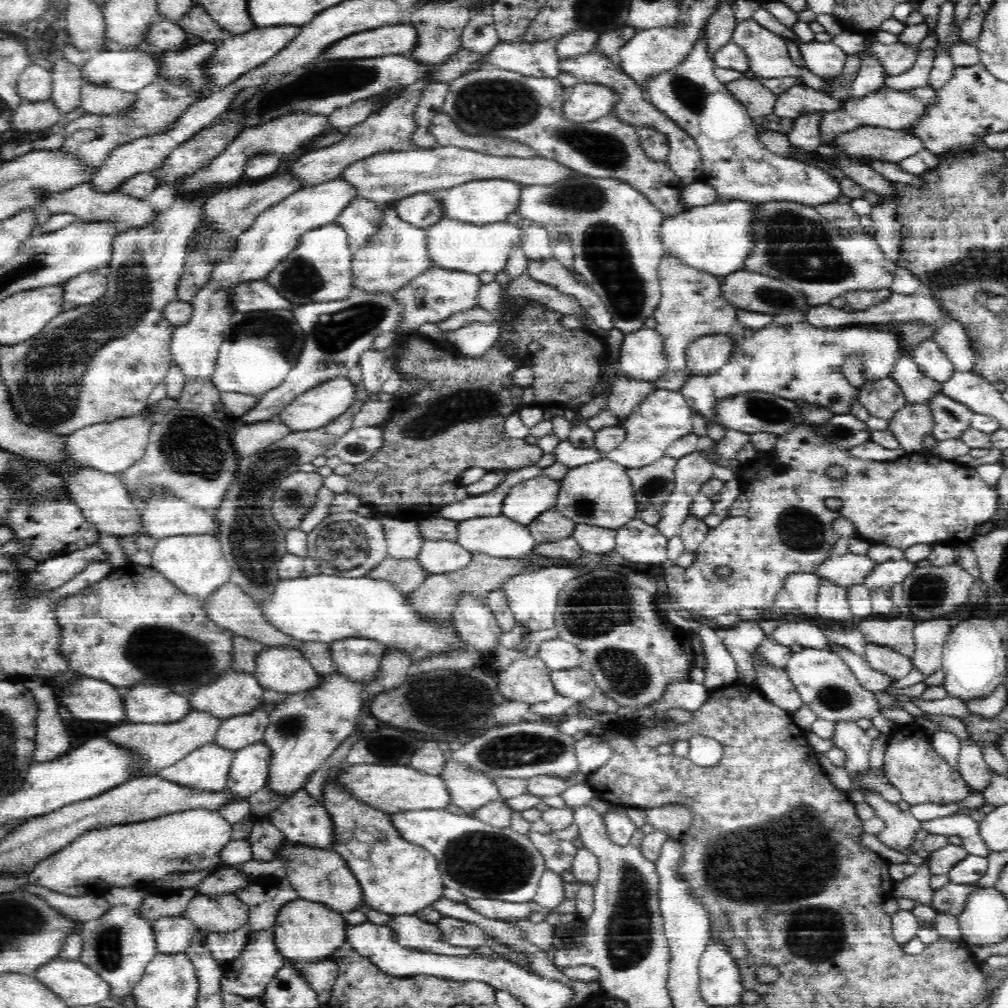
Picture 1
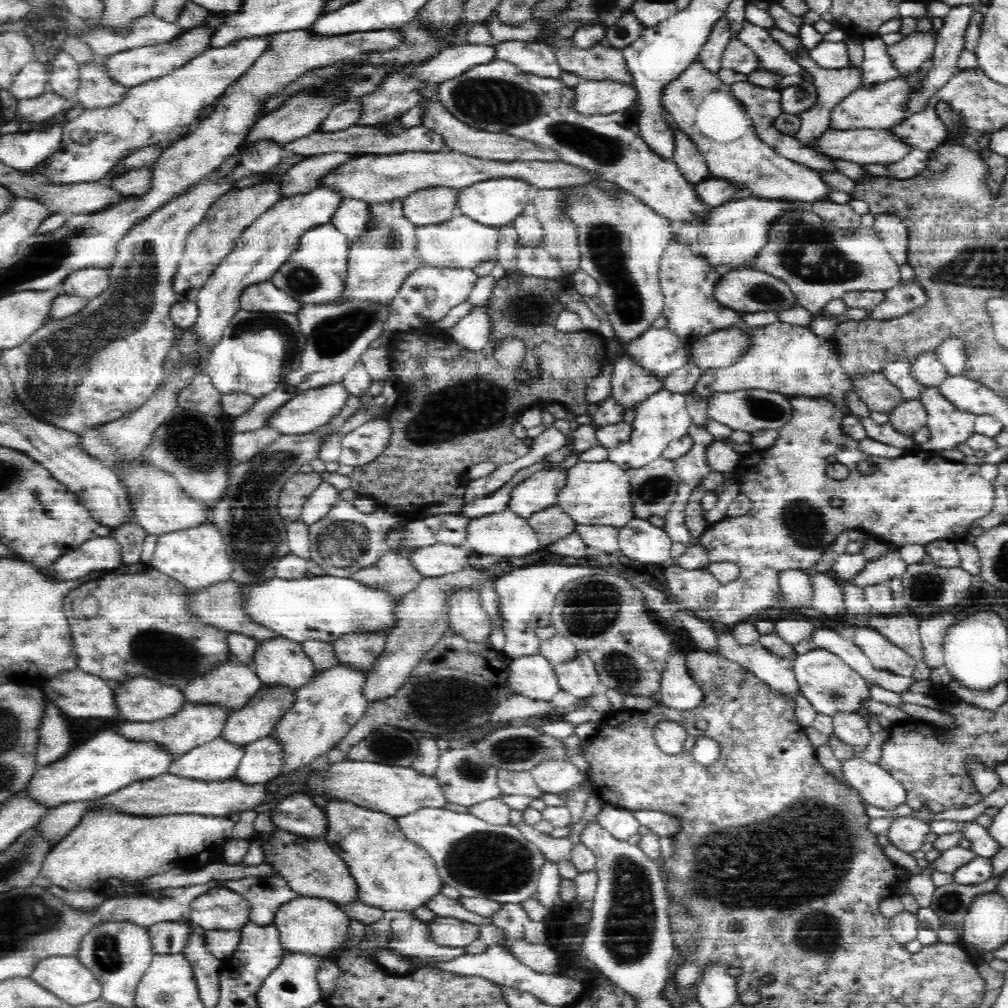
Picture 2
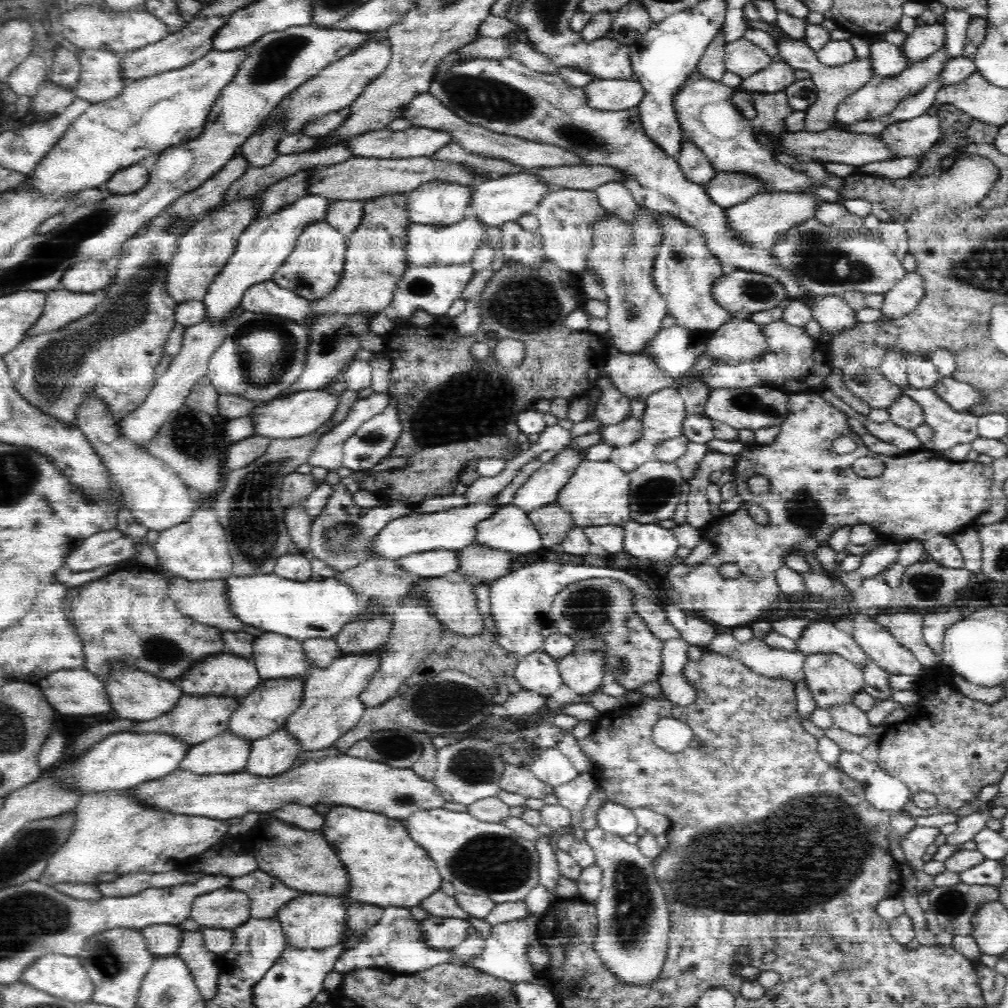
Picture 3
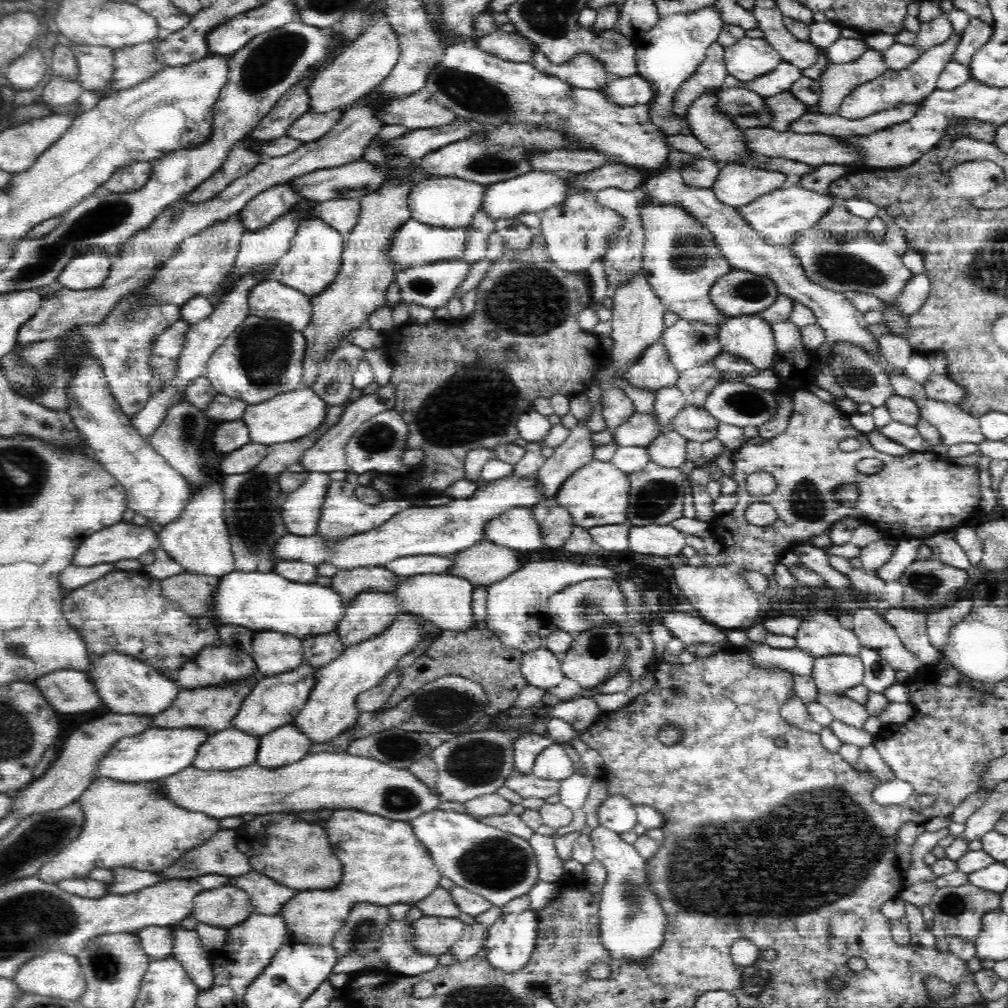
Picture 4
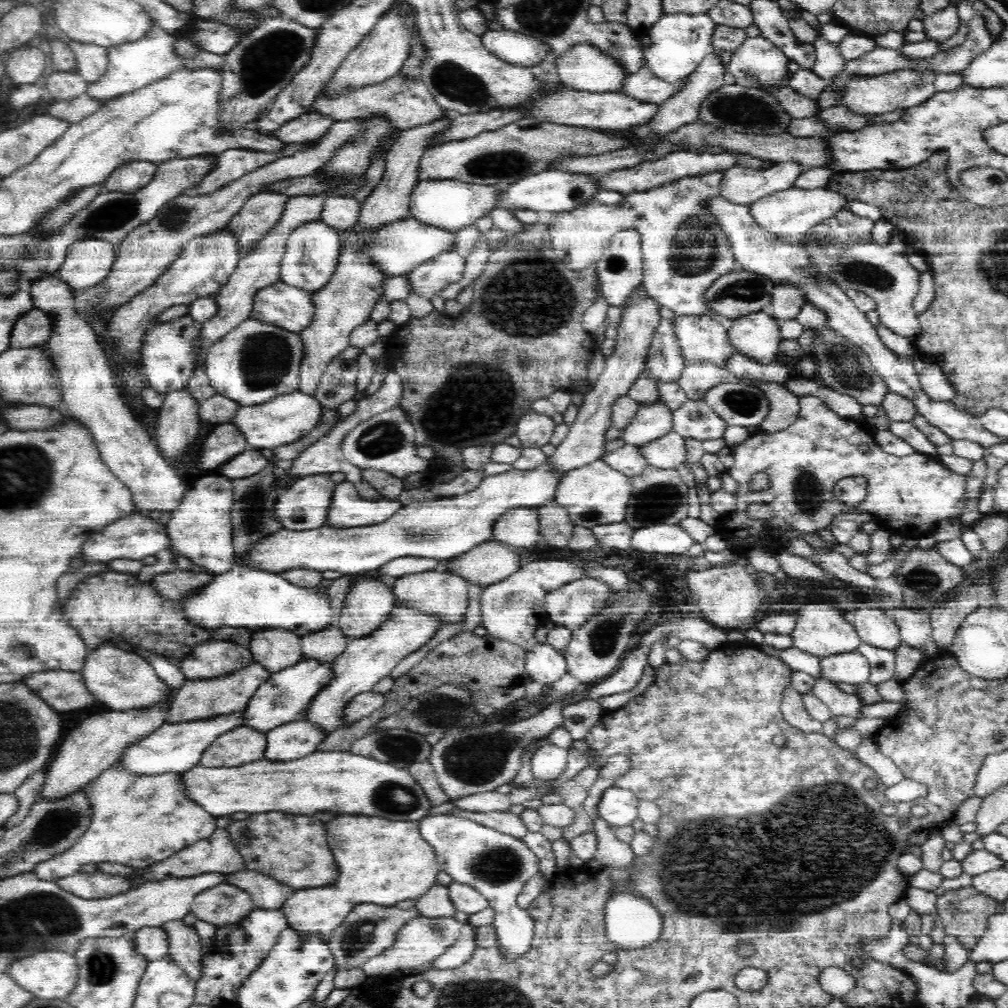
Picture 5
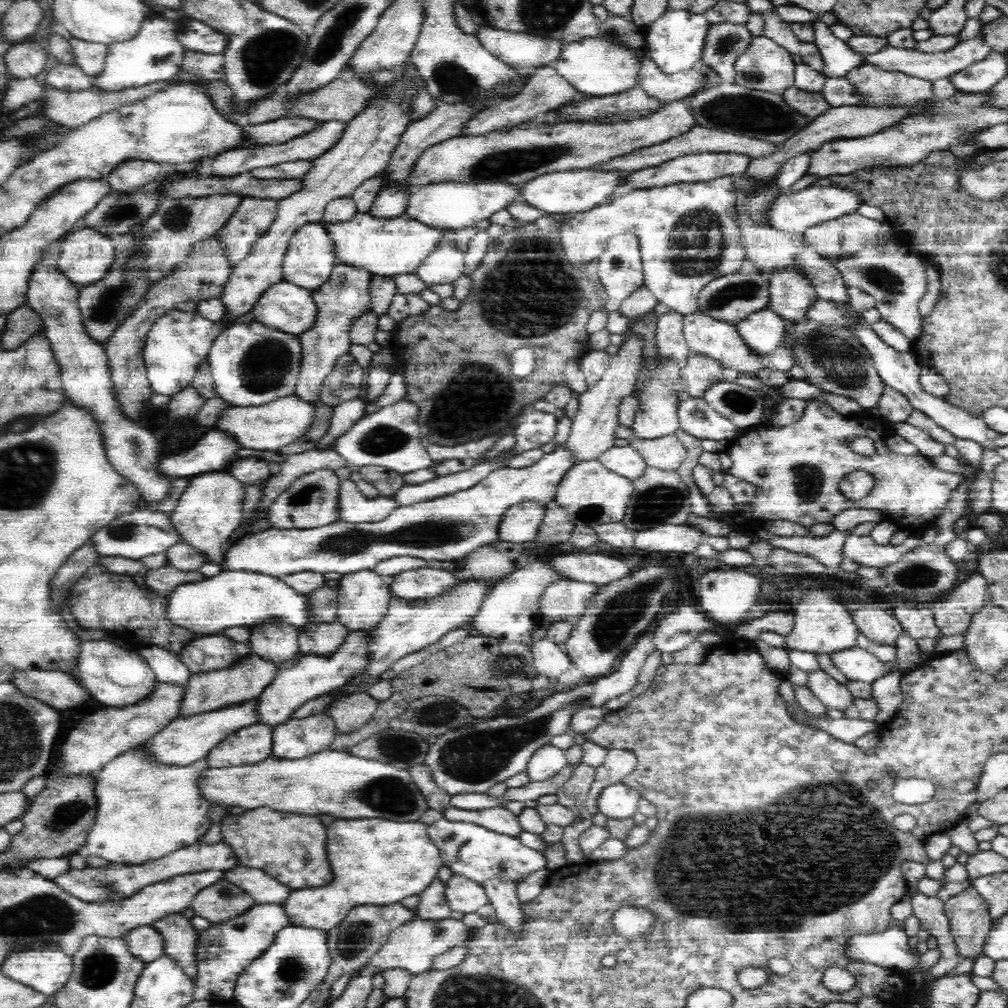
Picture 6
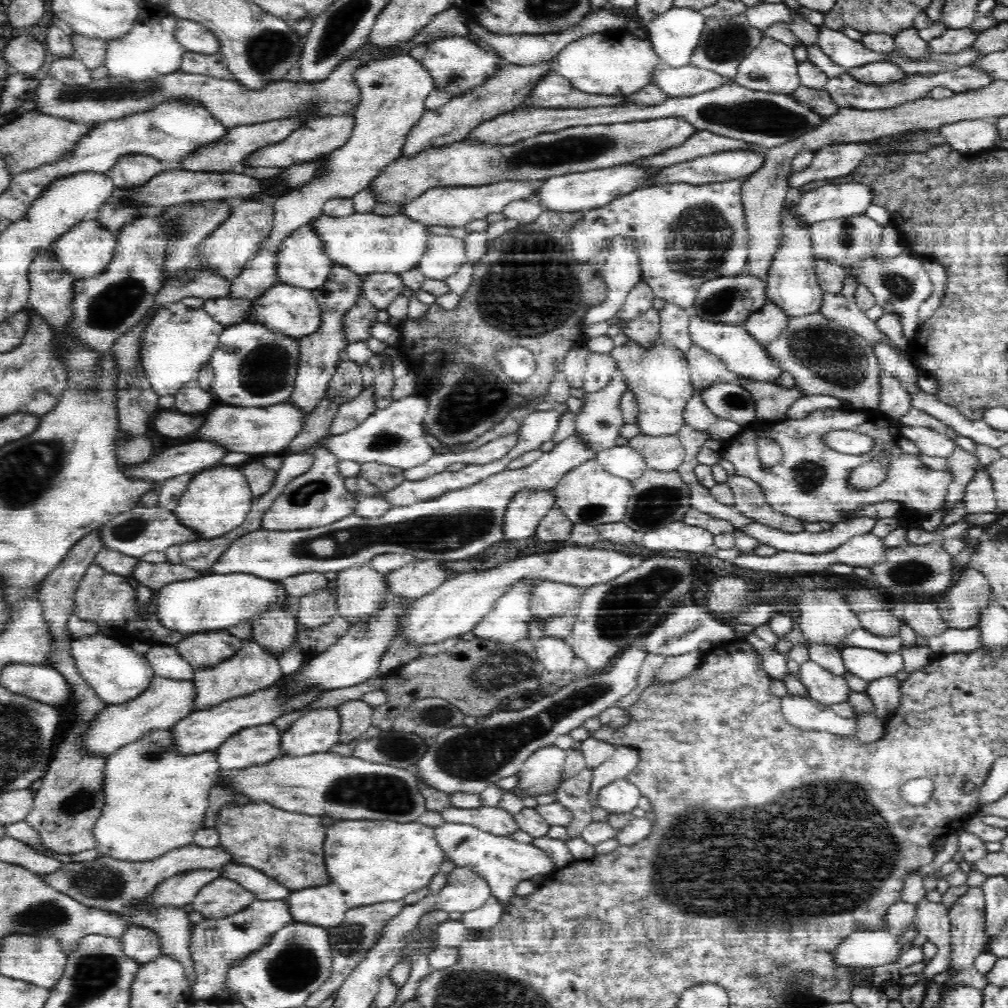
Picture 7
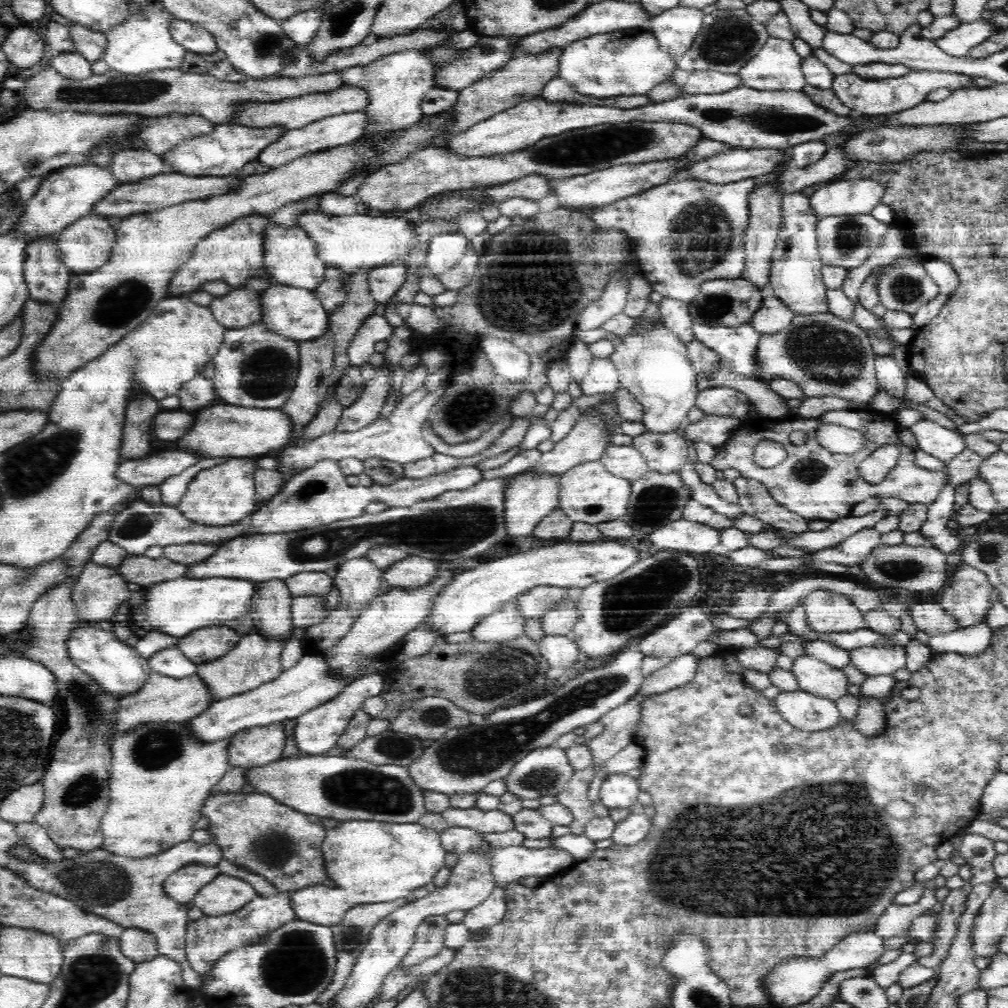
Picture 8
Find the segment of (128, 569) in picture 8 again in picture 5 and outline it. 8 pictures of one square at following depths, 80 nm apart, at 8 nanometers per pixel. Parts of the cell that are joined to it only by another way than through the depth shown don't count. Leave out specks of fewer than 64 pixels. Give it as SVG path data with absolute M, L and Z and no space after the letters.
M171 570L169 573L158 573L150 581L151 586L165 598L176 603L182 602L182 598L192 592L192 589L198 589L212 581L215 575L207 572L193 572L189 570Z

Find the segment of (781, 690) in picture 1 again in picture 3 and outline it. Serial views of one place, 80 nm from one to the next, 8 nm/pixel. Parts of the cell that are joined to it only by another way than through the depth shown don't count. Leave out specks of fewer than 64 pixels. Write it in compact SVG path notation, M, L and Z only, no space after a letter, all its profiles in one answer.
M730 630L718 632L704 650L740 660L745 665L755 667L762 676L782 676L794 683L803 679L802 665L808 655L797 648L794 650L772 648L763 640L743 643L736 640L734 635L730 634Z

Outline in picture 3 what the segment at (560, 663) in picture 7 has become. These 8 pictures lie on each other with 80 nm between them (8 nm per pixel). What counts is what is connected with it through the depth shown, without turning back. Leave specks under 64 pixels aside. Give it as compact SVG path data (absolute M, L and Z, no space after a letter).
M542 650L531 652L519 657L514 675L522 689L550 697L563 683L557 662L556 657Z

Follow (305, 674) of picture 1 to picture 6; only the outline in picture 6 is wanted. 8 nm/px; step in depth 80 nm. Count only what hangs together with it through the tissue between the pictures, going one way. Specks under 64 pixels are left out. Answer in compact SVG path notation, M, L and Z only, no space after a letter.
M267 621L266 624L254 624L249 638L251 652L272 660L278 667L286 660L297 656L300 659L298 635L295 626L281 621Z

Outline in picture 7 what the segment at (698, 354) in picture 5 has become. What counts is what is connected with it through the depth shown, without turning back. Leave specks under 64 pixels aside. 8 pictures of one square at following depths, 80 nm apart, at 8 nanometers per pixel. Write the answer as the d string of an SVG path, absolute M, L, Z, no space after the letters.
M694 316L690 320L688 331L690 331L693 345L720 358L720 360L724 362L724 365L728 367L728 370L739 378L750 381L774 382L782 373L778 366L775 366L775 364L768 359L767 352L764 351L764 346L752 338L752 335L748 334L744 324L720 324Z

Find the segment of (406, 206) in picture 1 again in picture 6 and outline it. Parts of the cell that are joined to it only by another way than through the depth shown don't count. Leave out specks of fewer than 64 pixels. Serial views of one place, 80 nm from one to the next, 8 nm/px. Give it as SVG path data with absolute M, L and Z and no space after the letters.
M500 181L474 184L434 183L418 187L411 193L405 214L431 227L454 230L472 226L475 222L488 219L494 212L506 209L520 192L520 185Z

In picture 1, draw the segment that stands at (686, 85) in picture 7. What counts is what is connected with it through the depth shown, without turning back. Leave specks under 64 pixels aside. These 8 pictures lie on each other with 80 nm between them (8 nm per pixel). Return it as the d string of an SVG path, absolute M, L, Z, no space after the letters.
M579 81L570 88L562 113L572 122L596 121L610 114L618 99L609 86Z

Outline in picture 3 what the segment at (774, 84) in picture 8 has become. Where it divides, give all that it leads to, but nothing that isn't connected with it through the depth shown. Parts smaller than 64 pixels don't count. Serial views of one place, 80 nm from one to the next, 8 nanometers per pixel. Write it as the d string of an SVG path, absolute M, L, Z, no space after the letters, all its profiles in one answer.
M744 37L726 43L726 68L741 78L746 79L754 72L760 72L770 66L771 63L771 56L767 50L762 50L762 47L756 46L754 42Z

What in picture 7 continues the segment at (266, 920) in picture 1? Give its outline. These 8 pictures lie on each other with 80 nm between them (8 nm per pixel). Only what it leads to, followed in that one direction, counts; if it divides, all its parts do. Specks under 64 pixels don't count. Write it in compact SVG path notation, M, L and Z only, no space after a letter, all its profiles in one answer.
M231 863L222 867L222 871L222 877L244 885L246 889L254 892L255 898L258 900L285 900L290 896L291 890L280 884L274 884L270 880L270 876L266 876L254 868Z

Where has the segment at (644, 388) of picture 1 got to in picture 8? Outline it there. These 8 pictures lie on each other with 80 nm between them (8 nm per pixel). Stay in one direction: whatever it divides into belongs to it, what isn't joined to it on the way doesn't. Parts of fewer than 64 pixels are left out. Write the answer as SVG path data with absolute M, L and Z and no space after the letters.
M663 296L661 303L658 305L662 325L670 333L676 335L684 345L688 346L694 336L694 322L691 318L688 303Z

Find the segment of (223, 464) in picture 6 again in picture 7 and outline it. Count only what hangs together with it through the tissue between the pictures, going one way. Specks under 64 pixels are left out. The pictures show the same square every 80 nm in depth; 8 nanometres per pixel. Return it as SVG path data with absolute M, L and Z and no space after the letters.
M196 442L173 446L138 467L122 468L122 472L132 480L161 481L189 472L200 473L220 466L227 452L210 442Z

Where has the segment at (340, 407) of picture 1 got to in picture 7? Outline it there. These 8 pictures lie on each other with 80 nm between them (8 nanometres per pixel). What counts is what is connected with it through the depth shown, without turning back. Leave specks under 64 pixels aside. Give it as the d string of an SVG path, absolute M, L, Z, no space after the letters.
M290 401L278 403L270 407L235 407L214 405L208 414L208 424L200 425L202 442L210 442L227 453L246 453L252 458L264 455L283 454L292 439L300 434L306 416L291 406Z

